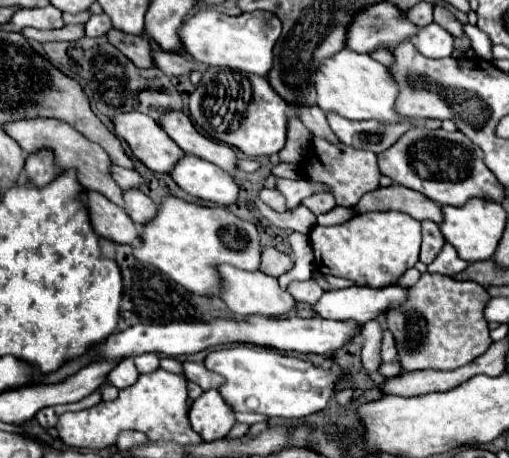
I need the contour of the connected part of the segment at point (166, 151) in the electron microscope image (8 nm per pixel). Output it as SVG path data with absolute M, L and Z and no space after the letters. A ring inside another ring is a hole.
M129 112L115 116L113 122L115 134L127 140L133 154L153 172L171 172L177 160L185 156L185 152L181 152L181 148L151 116Z

